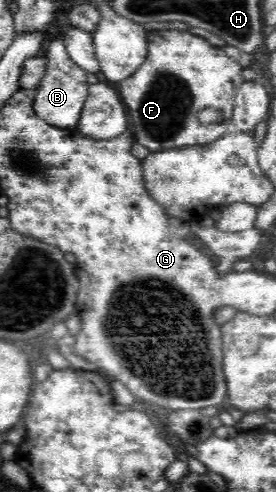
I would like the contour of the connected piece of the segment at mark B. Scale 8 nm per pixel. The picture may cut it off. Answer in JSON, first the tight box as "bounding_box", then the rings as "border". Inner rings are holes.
{"bounding_box":[32,35,88,131],"border":[[[61,35],[53,38],[47,48],[45,58],[47,59],[47,70],[44,71],[44,78],[41,79],[39,86],[36,88],[32,108],[35,109],[37,117],[42,118],[57,129],[66,131],[70,127],[75,127],[77,122],[81,120],[81,112],[83,112],[88,97],[88,72],[81,68],[81,65],[71,60]]]}

